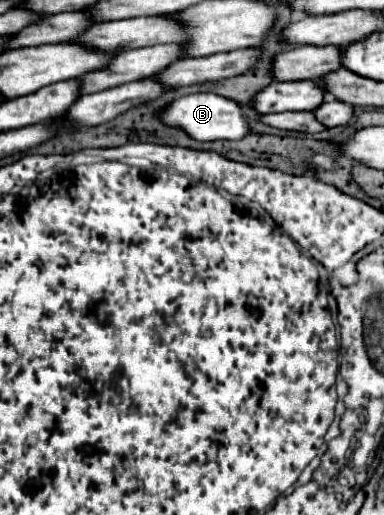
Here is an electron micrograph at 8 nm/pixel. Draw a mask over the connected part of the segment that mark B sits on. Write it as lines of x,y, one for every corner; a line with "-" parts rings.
191,94
191,96
181,96
173,104
169,104
163,110
161,120
167,126
177,126
183,128
189,136
201,142
211,142
211,140
241,140
249,134
253,134
251,126
247,124
247,118
243,114
243,106
231,98
219,96
219,94

